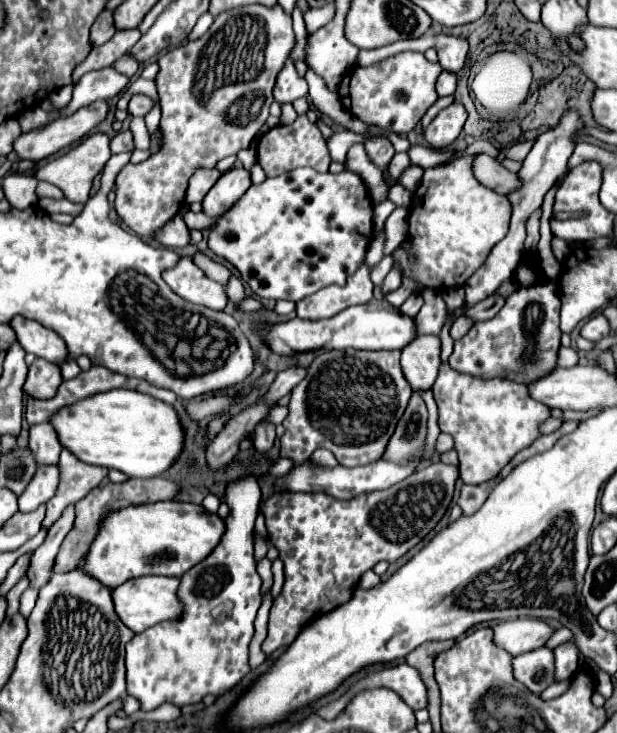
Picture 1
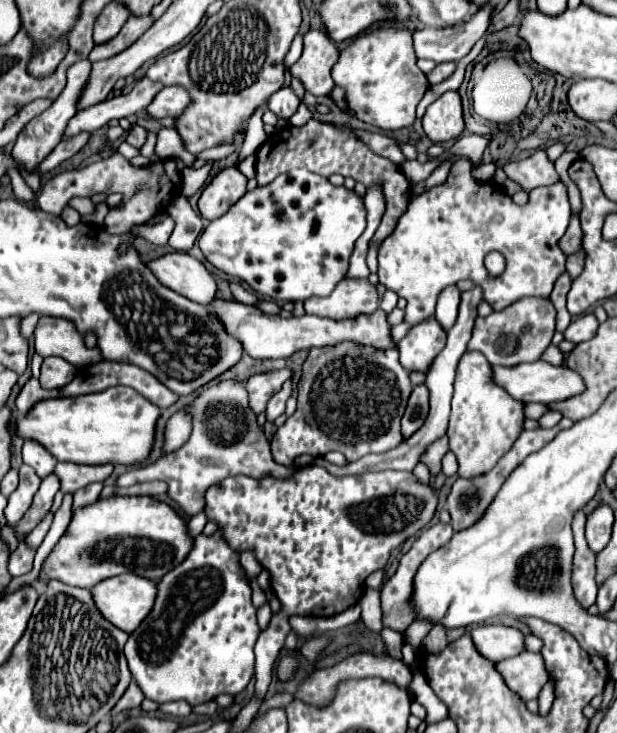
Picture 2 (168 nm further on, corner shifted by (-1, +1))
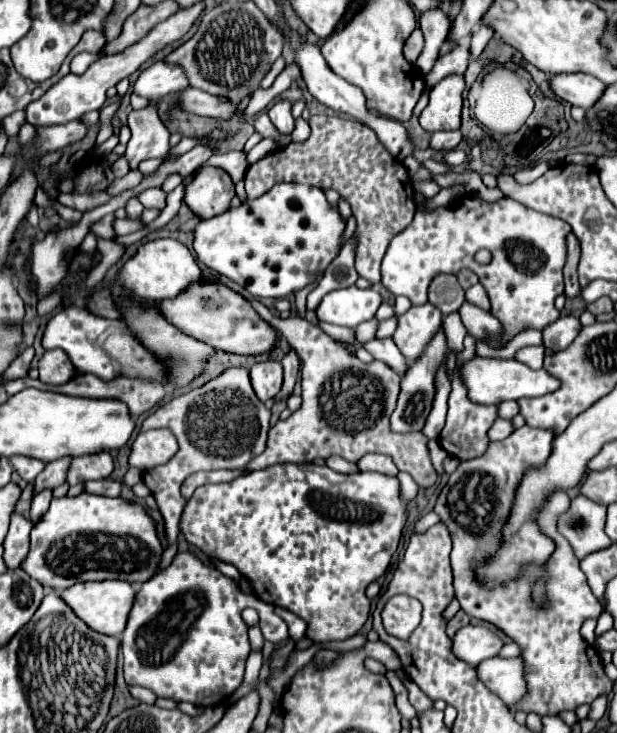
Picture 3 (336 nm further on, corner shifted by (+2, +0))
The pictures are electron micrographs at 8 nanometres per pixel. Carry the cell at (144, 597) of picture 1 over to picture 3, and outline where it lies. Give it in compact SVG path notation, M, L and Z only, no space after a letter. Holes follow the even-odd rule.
M88 581L88 583L76 583L74 587L60 591L62 599L66 599L66 603L70 603L70 607L74 609L74 613L86 621L94 631L104 633L104 635L114 635L120 637L124 627L126 627L126 619L128 613L132 609L136 591L132 589L132 585L128 581Z

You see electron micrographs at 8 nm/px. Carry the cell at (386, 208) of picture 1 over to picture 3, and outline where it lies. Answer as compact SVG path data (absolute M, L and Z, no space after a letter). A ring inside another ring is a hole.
M356 285L346 289L330 291L318 305L316 315L320 321L342 325L342 327L358 327L364 321L370 321L382 297L376 289L358 289Z

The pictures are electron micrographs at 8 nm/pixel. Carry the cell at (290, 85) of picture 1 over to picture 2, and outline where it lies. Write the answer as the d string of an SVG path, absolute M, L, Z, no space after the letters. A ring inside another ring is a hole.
M289 86L277 90L277 94L269 98L269 110L283 120L289 120L297 112L297 106L299 106L299 98L293 94Z

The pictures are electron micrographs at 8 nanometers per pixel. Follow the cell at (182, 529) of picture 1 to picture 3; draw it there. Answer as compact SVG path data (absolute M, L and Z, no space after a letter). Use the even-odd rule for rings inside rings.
M80 493L78 497L52 499L42 523L32 529L30 553L22 569L44 587L56 591L82 581L124 579L144 583L158 571L162 553L164 545L156 533L154 519L140 503Z

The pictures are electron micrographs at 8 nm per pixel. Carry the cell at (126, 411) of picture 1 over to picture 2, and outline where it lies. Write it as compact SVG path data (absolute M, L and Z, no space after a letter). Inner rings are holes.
M115 386L101 394L87 394L81 398L49 398L45 402L37 402L27 414L15 420L15 434L23 440L35 440L45 450L49 450L59 462L75 462L75 464L141 464L153 444L153 428L161 410L145 400L135 390L127 386Z

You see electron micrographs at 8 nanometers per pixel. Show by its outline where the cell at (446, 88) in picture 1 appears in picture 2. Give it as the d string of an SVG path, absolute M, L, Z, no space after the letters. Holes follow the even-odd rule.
M445 62L445 64L437 64L429 74L427 74L427 78L429 78L429 84L433 86L433 84L439 84L441 80L445 80L447 76L451 76L455 72L455 62Z

